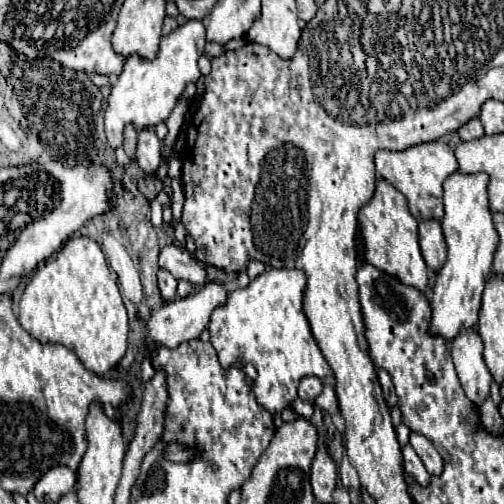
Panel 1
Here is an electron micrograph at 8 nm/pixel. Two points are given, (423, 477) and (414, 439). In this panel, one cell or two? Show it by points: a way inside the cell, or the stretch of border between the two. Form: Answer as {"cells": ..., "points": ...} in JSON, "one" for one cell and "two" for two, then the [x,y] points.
{"cells":"two","points":[[409,443],[423,461],[427,472],[432,475]]}

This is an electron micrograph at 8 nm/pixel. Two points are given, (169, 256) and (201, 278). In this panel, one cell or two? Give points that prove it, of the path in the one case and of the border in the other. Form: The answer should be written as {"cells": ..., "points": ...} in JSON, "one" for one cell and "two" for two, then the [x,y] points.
{"cells":"one","points":[[181,268]]}

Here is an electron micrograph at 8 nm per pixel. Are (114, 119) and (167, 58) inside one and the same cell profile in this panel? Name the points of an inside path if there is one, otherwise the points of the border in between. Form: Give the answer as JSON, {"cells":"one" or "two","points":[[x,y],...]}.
{"cells":"one","points":[[114,117]]}

